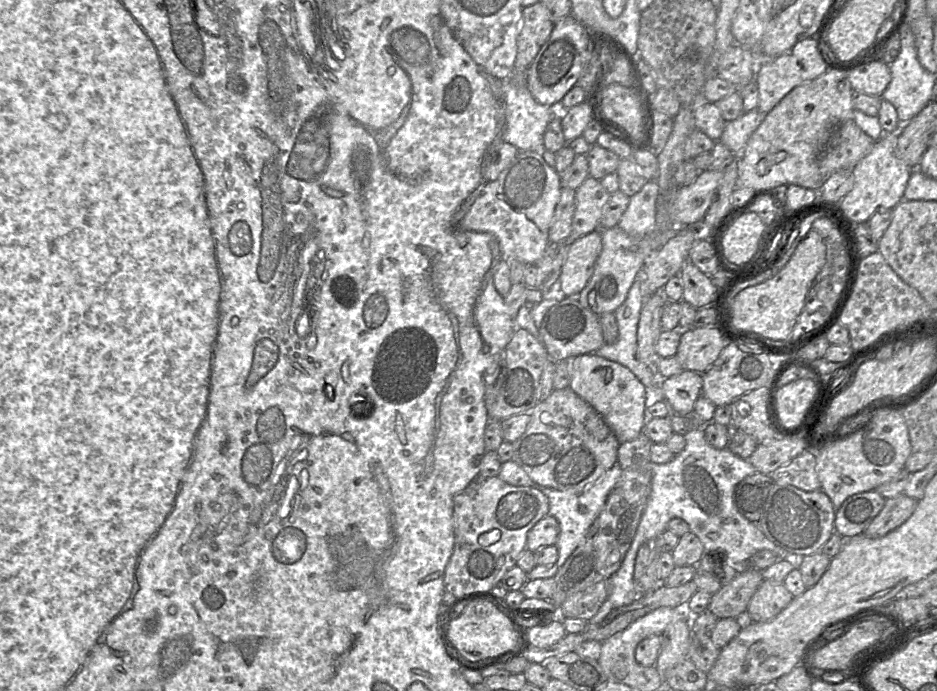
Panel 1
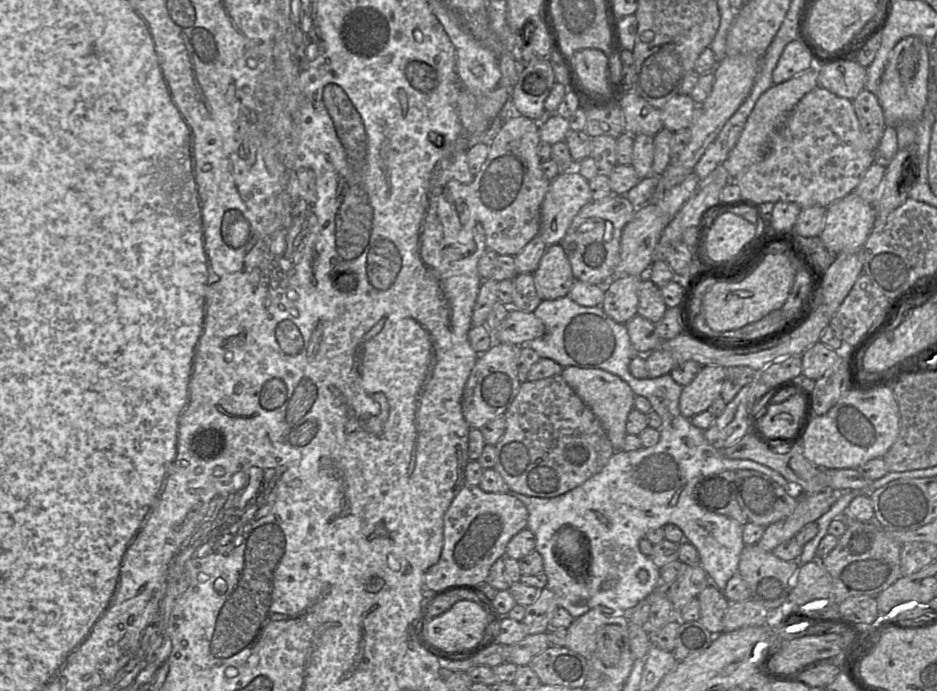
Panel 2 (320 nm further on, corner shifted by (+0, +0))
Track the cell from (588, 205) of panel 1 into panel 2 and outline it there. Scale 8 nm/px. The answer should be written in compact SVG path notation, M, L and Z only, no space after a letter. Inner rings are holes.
M576 169L560 173L550 182L540 209L540 229L538 236L547 245L561 244L573 218L586 204L593 201L589 181Z

